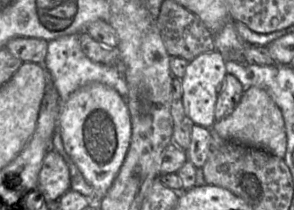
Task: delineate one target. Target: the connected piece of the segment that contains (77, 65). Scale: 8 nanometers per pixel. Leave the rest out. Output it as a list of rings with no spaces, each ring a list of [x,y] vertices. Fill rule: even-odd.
[[[76,33],[48,41],[47,55],[43,66],[50,75],[52,85],[57,90],[61,103],[75,90],[91,82],[103,83],[115,89],[123,98],[127,99],[128,87],[120,63],[104,65],[93,62],[82,52],[79,39],[80,34]]]

